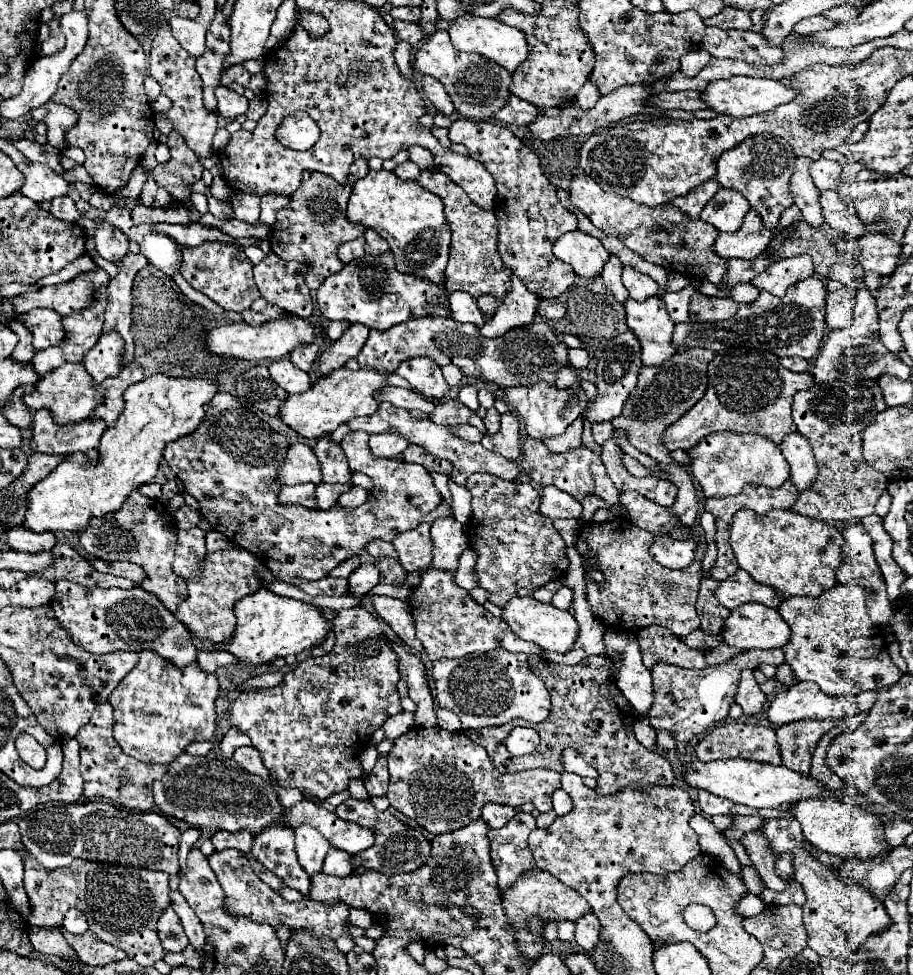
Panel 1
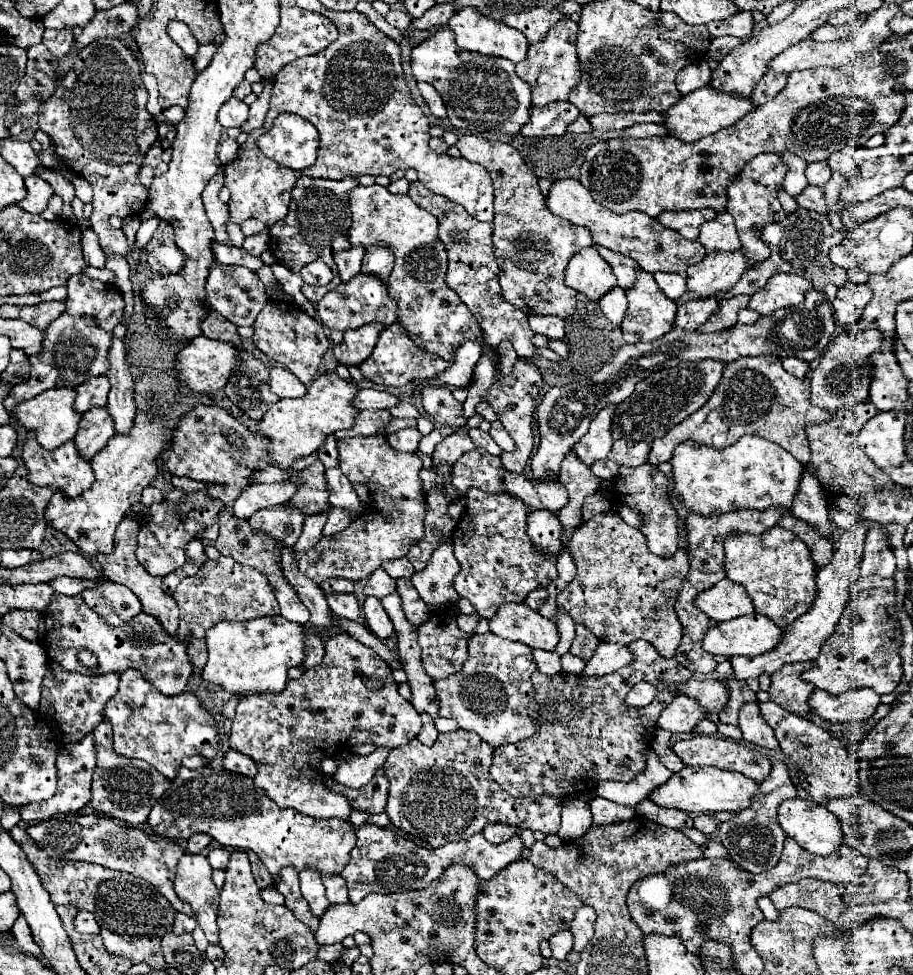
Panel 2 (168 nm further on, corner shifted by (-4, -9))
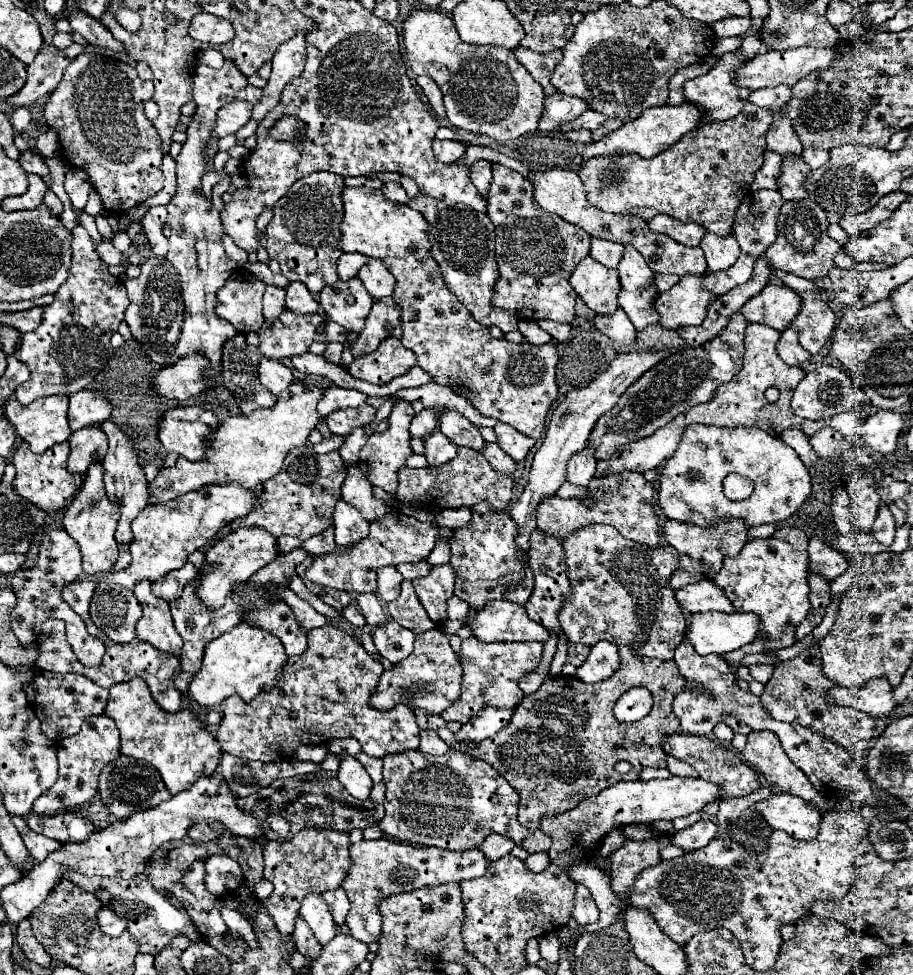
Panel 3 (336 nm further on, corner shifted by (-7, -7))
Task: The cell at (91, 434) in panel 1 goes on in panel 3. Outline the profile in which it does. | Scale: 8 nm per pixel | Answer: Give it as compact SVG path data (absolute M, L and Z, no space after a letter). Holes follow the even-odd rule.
M22 442L12 456L12 464L16 468L16 476L12 480L14 492L44 512L54 512L54 510L64 508L64 504L80 490L82 480L84 480L82 476L70 476L70 472L66 470L68 452L70 452L68 442L60 442L48 448L44 454L36 456L30 452L28 444Z

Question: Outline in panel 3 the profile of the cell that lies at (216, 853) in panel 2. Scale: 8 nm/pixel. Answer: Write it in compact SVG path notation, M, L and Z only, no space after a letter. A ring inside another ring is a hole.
M216 854L206 860L204 884L206 884L206 890L212 892L214 896L222 898L222 896L234 894L236 888L240 888L240 882L242 882L240 866L230 856Z

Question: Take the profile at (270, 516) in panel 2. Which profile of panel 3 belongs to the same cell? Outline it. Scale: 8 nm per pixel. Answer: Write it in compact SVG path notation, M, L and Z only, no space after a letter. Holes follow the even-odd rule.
M236 528L216 544L212 544L206 552L206 562L198 570L198 584L196 584L196 596L202 600L208 608L218 610L226 602L228 588L232 588L232 580L248 580L256 570L270 564L278 552L276 552L276 538L268 536L268 532L260 532L260 528Z

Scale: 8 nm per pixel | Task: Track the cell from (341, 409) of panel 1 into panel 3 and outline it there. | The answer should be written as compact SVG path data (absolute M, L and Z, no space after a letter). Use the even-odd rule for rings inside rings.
M298 382L288 386L272 408L254 410L248 416L218 420L218 428L208 436L208 452L204 460L190 462L178 456L172 468L160 468L154 482L148 484L148 504L164 504L184 492L220 482L238 482L242 488L254 490L258 484L280 472L280 464L292 446L308 444L310 430L314 430L322 420L322 416L316 412L320 396L322 388Z

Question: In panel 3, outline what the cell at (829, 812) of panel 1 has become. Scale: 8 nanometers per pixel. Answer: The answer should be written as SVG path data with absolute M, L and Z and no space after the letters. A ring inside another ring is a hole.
M772 794L752 806L772 828L784 830L796 840L814 840L820 830L822 814L814 804L792 794Z

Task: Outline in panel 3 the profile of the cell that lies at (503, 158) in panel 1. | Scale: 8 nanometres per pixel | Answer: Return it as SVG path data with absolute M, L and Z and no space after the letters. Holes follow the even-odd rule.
M494 164L492 166L492 184L490 184L490 196L488 196L488 218L496 226L496 262L498 262L498 280L494 286L492 306L512 312L518 320L556 320L570 324L574 320L574 302L576 292L568 284L568 278L572 276L576 264L588 256L590 252L590 236L582 232L582 228L576 228L574 224L568 224L560 220L556 214L544 212L534 200L532 200L532 184L518 172Z

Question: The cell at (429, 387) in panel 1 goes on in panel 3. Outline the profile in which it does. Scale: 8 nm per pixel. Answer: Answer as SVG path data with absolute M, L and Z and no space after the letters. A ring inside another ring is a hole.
M450 410L444 412L444 416L440 418L440 432L456 446L472 448L478 452L482 452L482 448L486 446L480 430L472 426L470 420L460 416L458 412L450 412Z

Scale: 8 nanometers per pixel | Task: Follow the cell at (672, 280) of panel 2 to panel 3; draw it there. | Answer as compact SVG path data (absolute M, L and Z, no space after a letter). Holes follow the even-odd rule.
M658 274L656 276L656 288L660 292L670 290L674 284L678 284L678 280L680 280L680 276L676 276L676 274Z

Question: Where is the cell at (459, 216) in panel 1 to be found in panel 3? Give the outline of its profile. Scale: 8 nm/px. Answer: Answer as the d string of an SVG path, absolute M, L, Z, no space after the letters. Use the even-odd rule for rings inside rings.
M424 194L408 200L408 206L418 210L428 220L428 240L432 244L430 256L440 264L446 286L466 306L472 318L482 326L498 326L502 332L516 330L516 318L510 312L500 312L500 308L492 308L490 304L498 266L494 260L494 226L488 216L484 212L474 212L462 204L448 206Z

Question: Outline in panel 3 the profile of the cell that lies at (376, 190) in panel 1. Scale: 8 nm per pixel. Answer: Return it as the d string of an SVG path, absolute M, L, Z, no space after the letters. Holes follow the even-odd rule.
M366 186L344 188L342 204L344 216L340 222L342 238L338 242L338 248L342 252L360 252L368 258L380 258L390 274L396 278L394 300L400 304L402 310L402 346L414 352L418 366L426 374L430 374L436 384L448 386L458 396L466 398L480 414L510 424L530 438L540 438L546 426L548 410L558 398L558 386L554 378L554 368L558 362L556 346L534 346L528 342L514 344L508 340L496 340L490 336L486 326L472 320L472 316L468 316L468 310L456 300L456 296L452 296L452 292L444 284L438 264L432 260L432 256L428 256L428 224L424 216L420 216L420 212L412 210L406 204L392 204L390 200L384 200L380 190L370 190Z

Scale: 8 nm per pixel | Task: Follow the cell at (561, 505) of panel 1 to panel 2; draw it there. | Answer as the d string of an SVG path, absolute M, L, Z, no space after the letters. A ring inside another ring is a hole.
M535 510L529 514L529 528L527 528L529 538L533 544L549 554L559 554L561 552L561 534L563 526L551 510Z

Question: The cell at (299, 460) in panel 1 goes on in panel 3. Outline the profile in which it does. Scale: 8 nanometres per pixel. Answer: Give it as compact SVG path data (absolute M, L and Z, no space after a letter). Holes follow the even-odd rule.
M218 484L182 494L176 500L170 500L168 504L146 506L132 522L132 562L128 570L114 572L114 584L122 584L134 590L140 580L156 582L170 570L182 568L186 564L188 554L214 540L214 536L236 518L252 512L256 496L258 492L244 492L244 488L236 488L236 484Z

